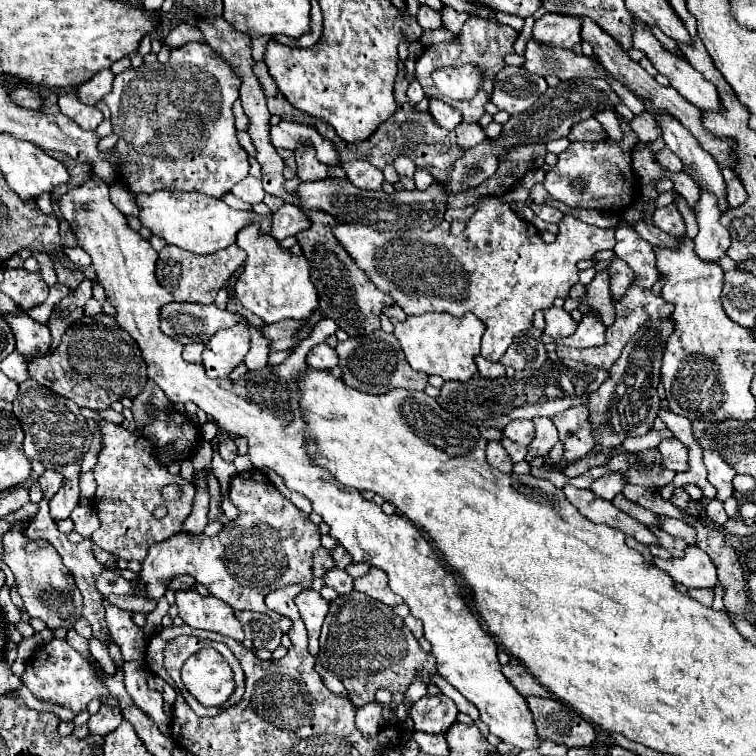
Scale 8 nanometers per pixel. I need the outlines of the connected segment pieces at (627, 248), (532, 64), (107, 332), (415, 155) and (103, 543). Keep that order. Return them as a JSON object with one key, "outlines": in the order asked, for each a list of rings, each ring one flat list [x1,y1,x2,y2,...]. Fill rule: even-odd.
{"outlines":[[[622,224,616,228,614,254,634,270,636,286,642,286,642,288,654,286,654,282,660,276,656,270,654,248,644,238,640,238,632,226]],[[534,38,528,40,524,58,526,58,524,68,528,72,540,74,540,76,552,74,552,76,558,76,560,80,576,80,584,76,602,78,604,74,608,74,590,56,584,56,584,54,576,56,572,50,564,50,558,46,546,46,546,44,542,50,542,46]],[[106,314,96,318,86,316,72,324,52,354,46,354,46,358,36,358,36,362,30,362,28,368,30,376,44,388,74,400,80,408,90,408,96,412,110,408,112,402,124,396,136,398,148,380,144,360,140,358,140,350,136,350,136,342,132,342,132,338,116,326,116,320]],[[396,76,394,98,396,98,396,104,398,104,398,112,372,134,372,164,384,168,386,164,392,164,396,156,404,154,404,156,412,158,416,168,430,172,436,182,444,184,446,176,454,168,454,162,464,154,464,150,458,146,456,134,440,128,434,122,430,112,420,112,420,116,416,114,416,106,406,96,406,88,408,88,408,80,404,76]],[[100,422,98,428,102,430,102,450,98,454,98,464,94,466,98,490,92,506,96,508,100,528,92,534,92,542,118,558,142,562,152,544,164,542,182,530,182,524,192,510,196,488,192,482,172,476,166,466,160,466,154,456,154,446,140,434,128,432,110,422],[168,484,178,484,182,488,182,496,178,500,162,498,162,488],[156,506,166,506,168,516,156,520,152,516]]]}

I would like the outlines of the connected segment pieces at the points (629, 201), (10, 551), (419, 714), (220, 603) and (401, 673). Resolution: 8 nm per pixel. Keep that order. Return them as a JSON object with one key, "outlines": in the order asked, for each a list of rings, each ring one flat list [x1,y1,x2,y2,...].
{"outlines":[[[620,118,622,140,600,140,600,142,572,142,562,154,558,164,552,166,544,178,544,188,554,200,560,200,572,208,612,210,622,212,630,208,638,198,638,182,632,172,632,152,638,144,638,136,630,128,628,120]],[[28,520,14,522,10,526,10,530,2,536,2,546,4,546,2,560,12,570,14,578,16,578,16,592,22,596,26,612,30,616,44,620,50,630,60,628,60,626,70,630,74,626,74,622,78,618,82,618,82,606,84,606,82,594,76,588,74,578,70,576,68,568,62,564,62,558,52,544,48,544,40,550,32,550,32,552,26,550,26,546,30,542,34,542,32,538,28,538,24,534,26,524,28,524]],[[422,696,410,710,410,716,414,720,414,728,428,734,446,734,448,728,456,722,458,708,456,704,444,696]],[[180,590,176,592,176,604,184,624,218,632,240,642,244,640,242,624,234,616,232,606,228,606,224,600,214,596,200,596,196,590]],[[356,590,330,604,320,634,318,662,342,680,348,696,358,708,372,702,376,690,380,688,392,694,406,692,416,676,416,670,420,670,424,682,430,684,430,656,402,624,402,618,390,606,384,606,382,602,376,602]]]}

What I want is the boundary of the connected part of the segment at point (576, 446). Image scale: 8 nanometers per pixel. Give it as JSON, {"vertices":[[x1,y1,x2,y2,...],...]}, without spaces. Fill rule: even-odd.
{"vertices":[[586,406,568,408,566,412,552,416,552,422,558,428,560,442,564,444,564,458,568,462,584,458,594,448,592,426,588,426]]}

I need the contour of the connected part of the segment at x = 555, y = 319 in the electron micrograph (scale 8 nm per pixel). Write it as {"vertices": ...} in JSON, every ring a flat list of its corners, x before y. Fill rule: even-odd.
{"vertices":[[548,308,544,310,544,316,546,316,546,334,552,336,552,338,564,338,564,336,570,336,574,330,576,330,576,322,574,318,570,316,570,312,566,312,564,308]]}

